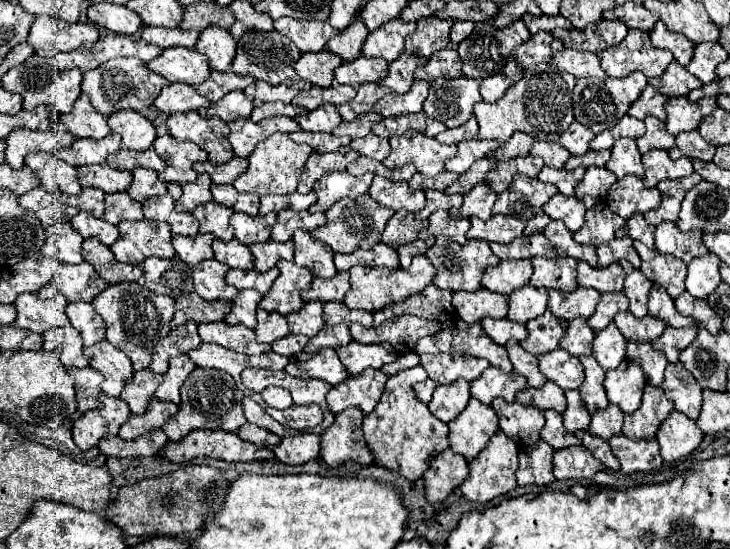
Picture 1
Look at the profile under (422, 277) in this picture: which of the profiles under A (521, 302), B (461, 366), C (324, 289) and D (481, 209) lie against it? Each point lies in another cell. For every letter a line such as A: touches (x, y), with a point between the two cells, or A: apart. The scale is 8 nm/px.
A: apart
B: apart
C: touches (349, 286)
D: apart

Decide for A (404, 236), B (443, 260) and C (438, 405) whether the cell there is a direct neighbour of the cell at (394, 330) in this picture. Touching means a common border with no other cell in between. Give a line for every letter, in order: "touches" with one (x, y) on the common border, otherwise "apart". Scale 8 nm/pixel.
A: apart
B: apart
C: apart

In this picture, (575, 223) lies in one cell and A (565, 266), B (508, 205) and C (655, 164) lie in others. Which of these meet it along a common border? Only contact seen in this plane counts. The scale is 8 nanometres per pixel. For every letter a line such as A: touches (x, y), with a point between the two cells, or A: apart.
A: apart
B: touches (548, 200)
C: apart

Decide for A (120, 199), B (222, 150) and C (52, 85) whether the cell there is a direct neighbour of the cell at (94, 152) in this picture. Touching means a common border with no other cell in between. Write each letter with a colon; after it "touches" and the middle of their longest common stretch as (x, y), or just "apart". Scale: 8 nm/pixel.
A: apart
B: apart
C: apart

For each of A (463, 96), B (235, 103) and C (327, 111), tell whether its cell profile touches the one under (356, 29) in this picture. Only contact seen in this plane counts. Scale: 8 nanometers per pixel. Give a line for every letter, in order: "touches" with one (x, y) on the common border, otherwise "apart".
A: apart
B: apart
C: apart

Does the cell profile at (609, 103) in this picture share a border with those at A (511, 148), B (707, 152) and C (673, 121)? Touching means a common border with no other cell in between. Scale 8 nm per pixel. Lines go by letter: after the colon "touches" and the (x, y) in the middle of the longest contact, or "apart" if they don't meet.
A: apart
B: apart
C: apart

